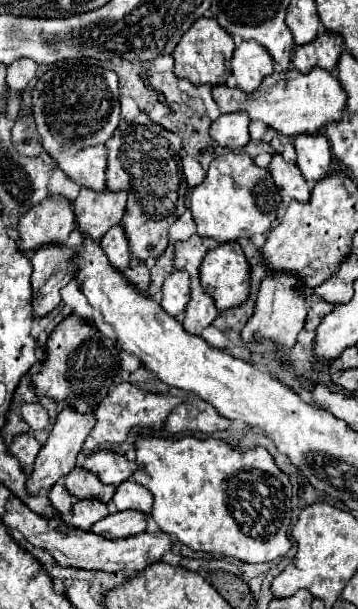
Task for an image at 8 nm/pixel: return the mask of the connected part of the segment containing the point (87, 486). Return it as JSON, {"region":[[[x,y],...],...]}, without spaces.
{"region":[[[75,467],[65,477],[65,487],[77,499],[99,499],[103,503],[109,503],[115,493],[113,485],[101,483],[91,471],[85,471],[81,467]]]}

